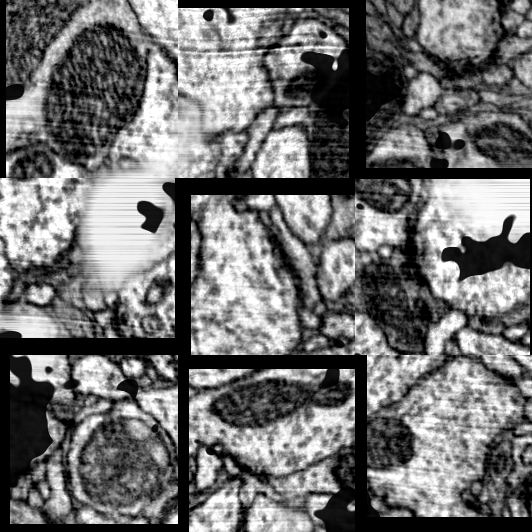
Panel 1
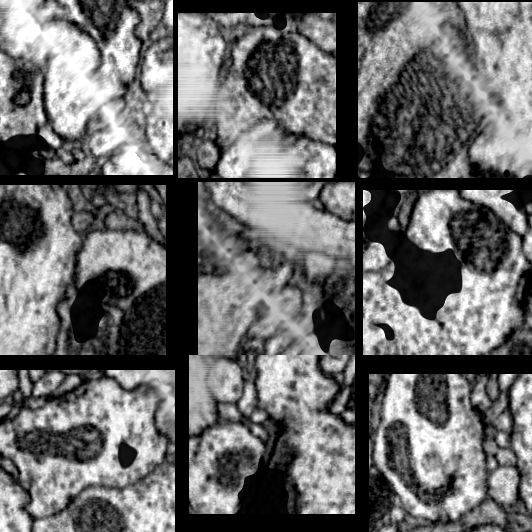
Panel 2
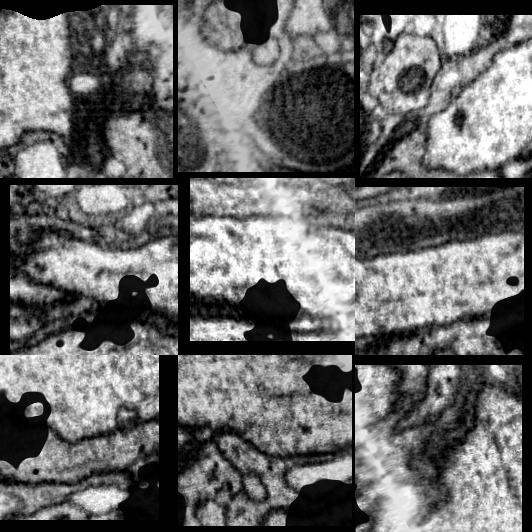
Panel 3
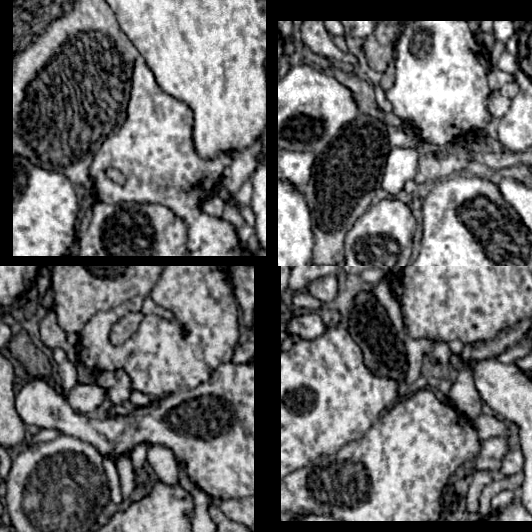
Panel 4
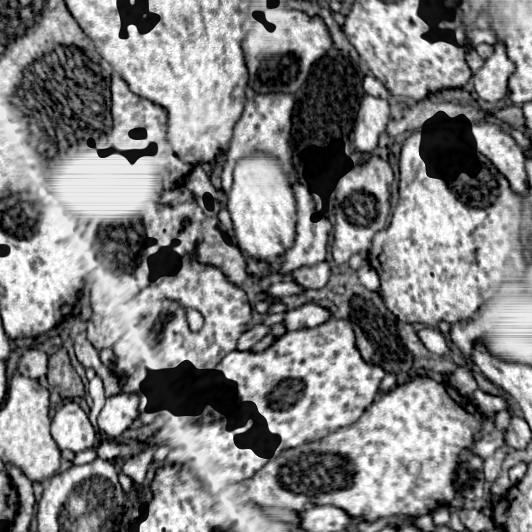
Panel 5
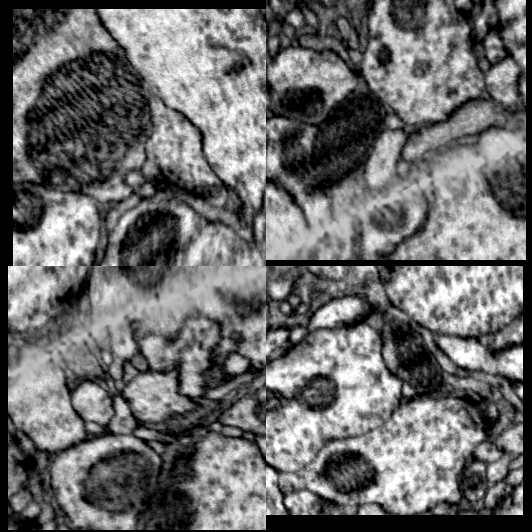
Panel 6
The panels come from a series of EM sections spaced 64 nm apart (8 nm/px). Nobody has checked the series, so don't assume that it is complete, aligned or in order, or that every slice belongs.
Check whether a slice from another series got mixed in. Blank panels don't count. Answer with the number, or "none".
3

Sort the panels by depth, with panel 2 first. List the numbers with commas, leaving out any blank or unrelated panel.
2, 6, 5, 4, 1

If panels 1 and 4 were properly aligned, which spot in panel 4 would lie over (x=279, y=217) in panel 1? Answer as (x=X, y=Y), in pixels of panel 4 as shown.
(x=257, y=221)

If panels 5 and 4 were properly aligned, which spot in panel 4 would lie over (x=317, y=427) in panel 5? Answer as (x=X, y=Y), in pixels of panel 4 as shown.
(x=332, y=438)

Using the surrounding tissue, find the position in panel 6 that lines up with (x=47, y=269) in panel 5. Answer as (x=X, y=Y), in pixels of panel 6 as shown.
(x=49, y=265)

